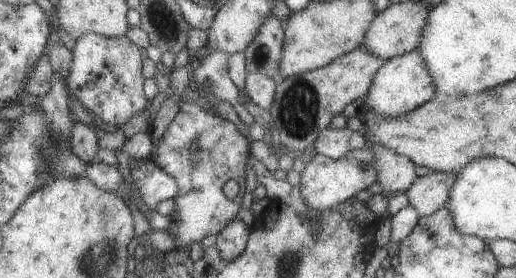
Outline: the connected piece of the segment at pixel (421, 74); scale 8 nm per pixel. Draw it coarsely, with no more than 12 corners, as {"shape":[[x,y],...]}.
{"shape":[[420,51],[386,59],[362,110],[400,116],[434,95]]}

